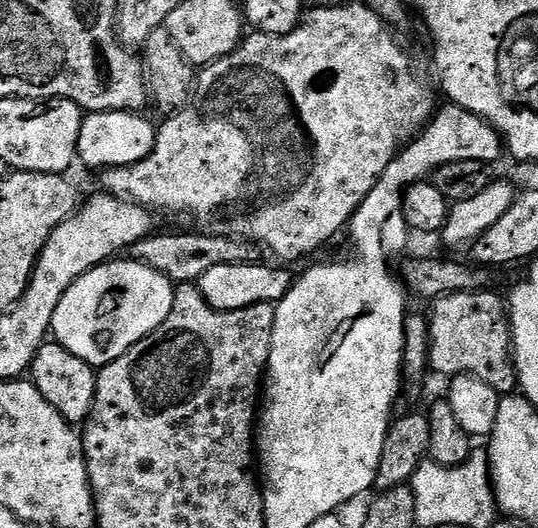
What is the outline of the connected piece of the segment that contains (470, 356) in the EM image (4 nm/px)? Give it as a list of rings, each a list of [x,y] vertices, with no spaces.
[[[489,289],[473,290],[433,299],[434,311],[428,314],[430,370],[445,376],[476,376],[484,384],[492,384],[499,396],[510,396],[519,389],[510,341],[510,316],[507,303],[490,293]]]

